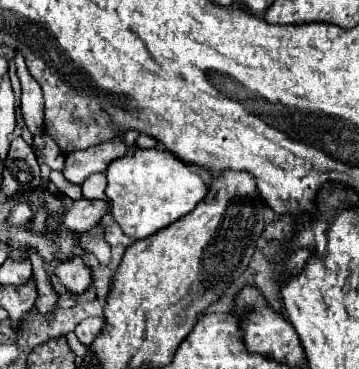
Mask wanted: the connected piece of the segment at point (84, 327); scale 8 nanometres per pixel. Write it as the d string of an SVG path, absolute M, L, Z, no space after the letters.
M86 318L86 320L82 320L78 326L76 326L76 336L78 336L78 340L84 344L84 346L90 346L94 340L96 340L96 336L102 332L102 328L104 328L104 320L102 318Z

